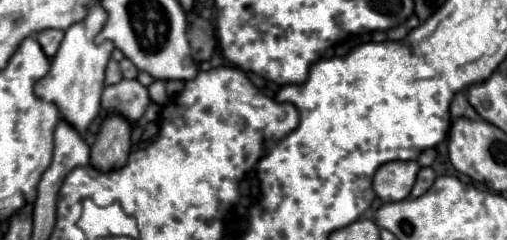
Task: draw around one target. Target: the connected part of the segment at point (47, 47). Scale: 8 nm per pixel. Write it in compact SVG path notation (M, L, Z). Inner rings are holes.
M45 29L45 31L39 31L37 33L37 41L43 49L43 53L47 57L53 57L55 51L59 49L59 43L63 39L63 31L61 29Z

